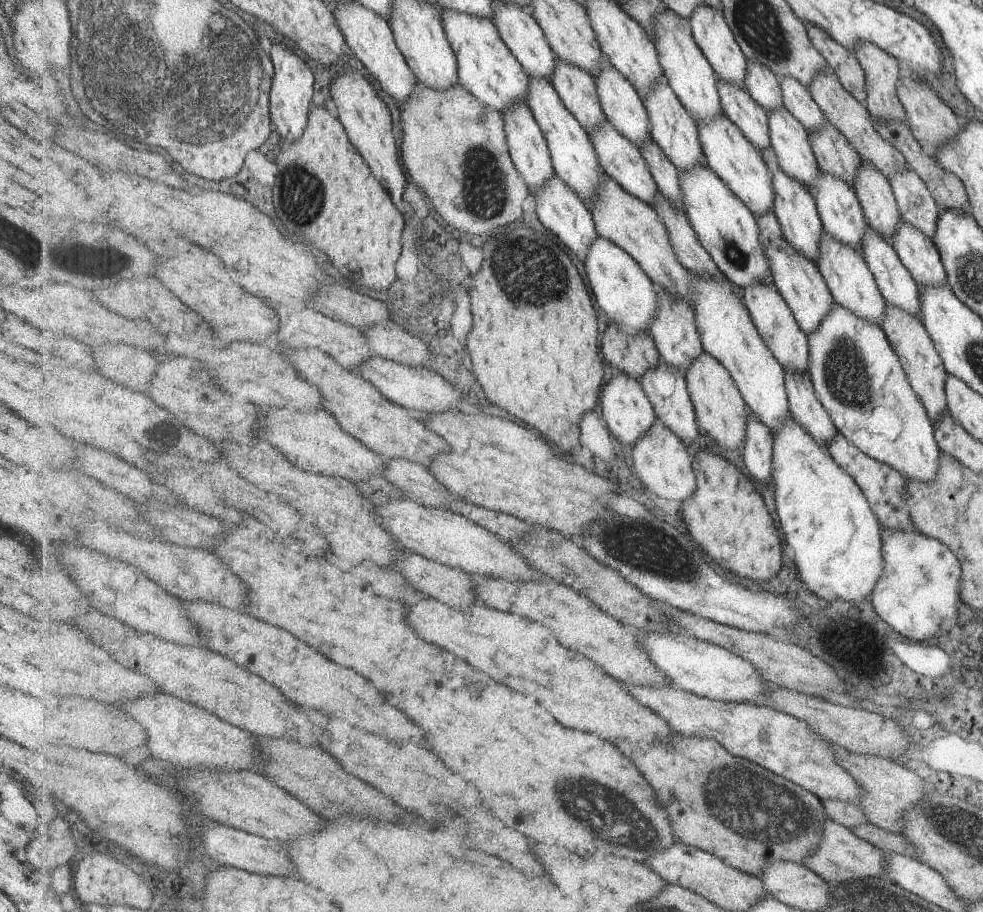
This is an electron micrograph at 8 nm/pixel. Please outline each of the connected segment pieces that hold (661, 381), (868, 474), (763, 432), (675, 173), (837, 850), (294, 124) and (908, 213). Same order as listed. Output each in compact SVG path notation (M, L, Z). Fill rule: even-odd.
M662 359L657 368L651 368L651 371L642 377L640 383L654 404L658 418L667 425L667 428L671 428L677 436L682 437L686 444L695 442L699 436L700 425L684 372Z
M841 432L829 444L828 449L835 460L854 477L857 484L866 493L871 508L874 508L875 514L882 523L882 528L893 530L893 532L895 530L903 530L903 532L914 530L914 524L910 519L909 505L906 503L905 478L899 472L891 468L890 465L871 458Z
M751 412L747 420L747 438L743 448L744 462L748 472L763 484L773 480L773 433Z
M654 139L647 140L640 151L651 169L651 174L655 177L655 182L658 182L661 192L675 204L675 208L684 210L679 171L673 161Z
M830 818L826 820L823 844L819 844L819 852L815 852L815 856L811 856L811 860L804 860L803 863L831 884L847 884L847 882L855 882L855 880L885 876L884 853L882 848L859 838L850 828Z
M274 40L269 54L275 68L270 96L270 114L272 116L275 137L282 137L284 141L295 142L295 140L299 140L303 136L303 132L305 132L305 128L309 124L309 116L313 106L313 82L315 82L313 69L301 58L301 54L297 54L297 52L291 51L291 49L289 50L282 43L275 44Z
M906 169L886 179L893 189L901 219L933 238L939 208L919 176L913 170Z

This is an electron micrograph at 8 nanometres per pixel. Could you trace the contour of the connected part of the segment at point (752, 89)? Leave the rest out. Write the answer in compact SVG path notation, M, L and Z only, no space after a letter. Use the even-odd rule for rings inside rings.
M749 60L748 64L745 88L753 96L753 100L762 105L769 114L773 110L779 110L784 106L784 100L781 81L777 78L777 74L765 64L753 60Z

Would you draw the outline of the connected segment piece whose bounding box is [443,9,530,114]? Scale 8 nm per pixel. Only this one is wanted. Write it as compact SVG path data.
M445 9L443 24L446 27L447 38L458 55L458 78L463 87L503 114L513 104L527 101L530 75L514 52L511 52L492 19Z

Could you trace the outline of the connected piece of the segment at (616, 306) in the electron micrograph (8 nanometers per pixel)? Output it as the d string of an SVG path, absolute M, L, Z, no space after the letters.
M597 236L589 248L584 266L604 322L615 322L627 336L637 336L639 332L651 329L659 312L658 289L631 253L609 238Z

